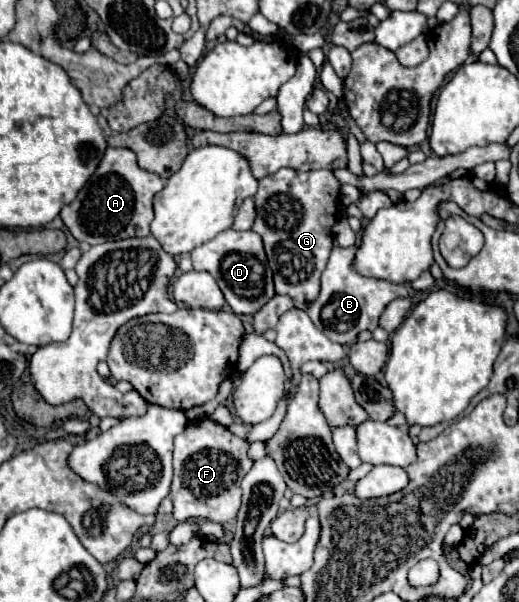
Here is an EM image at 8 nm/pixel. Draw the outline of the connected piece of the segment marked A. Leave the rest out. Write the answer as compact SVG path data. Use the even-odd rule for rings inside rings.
M107 148L99 168L77 194L77 198L61 210L61 220L75 240L87 244L103 244L109 240L143 238L149 234L153 220L153 196L163 190L163 178L141 170L135 154L127 148Z

